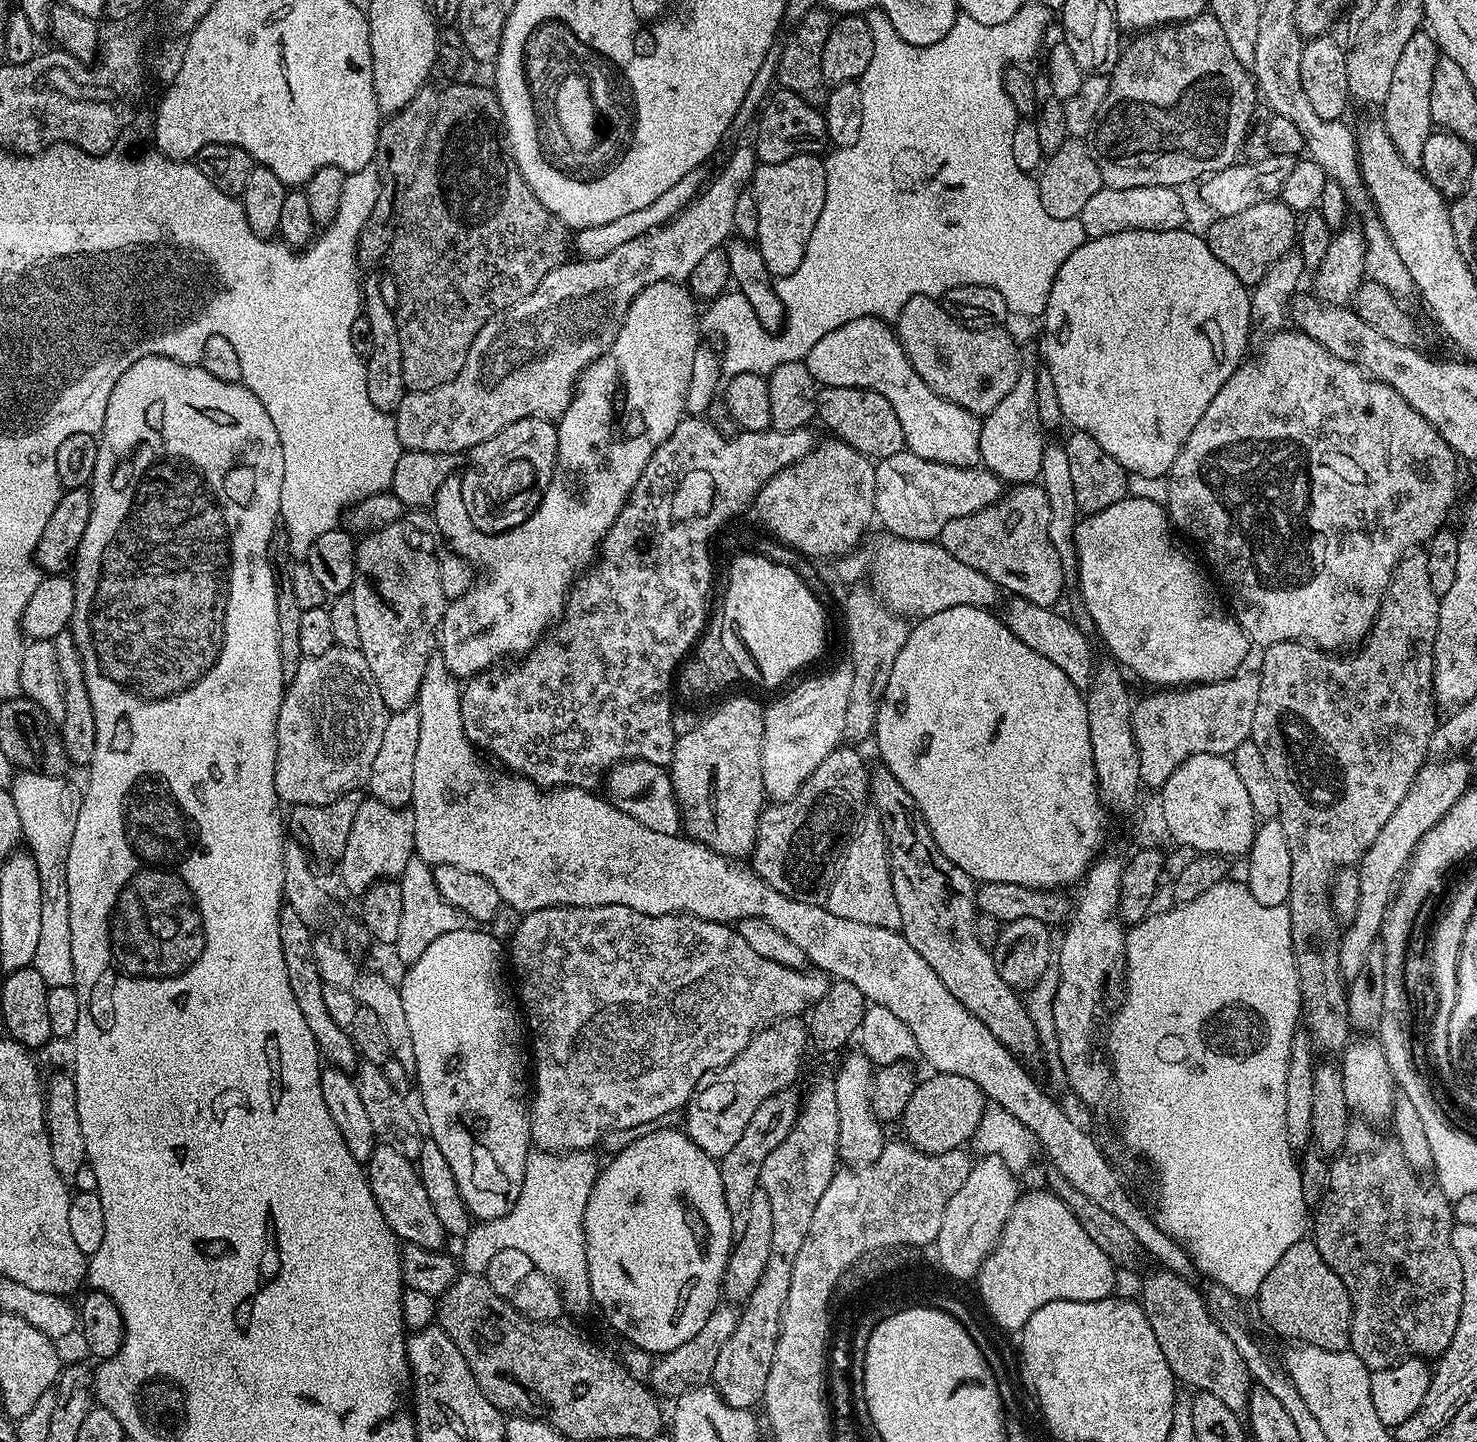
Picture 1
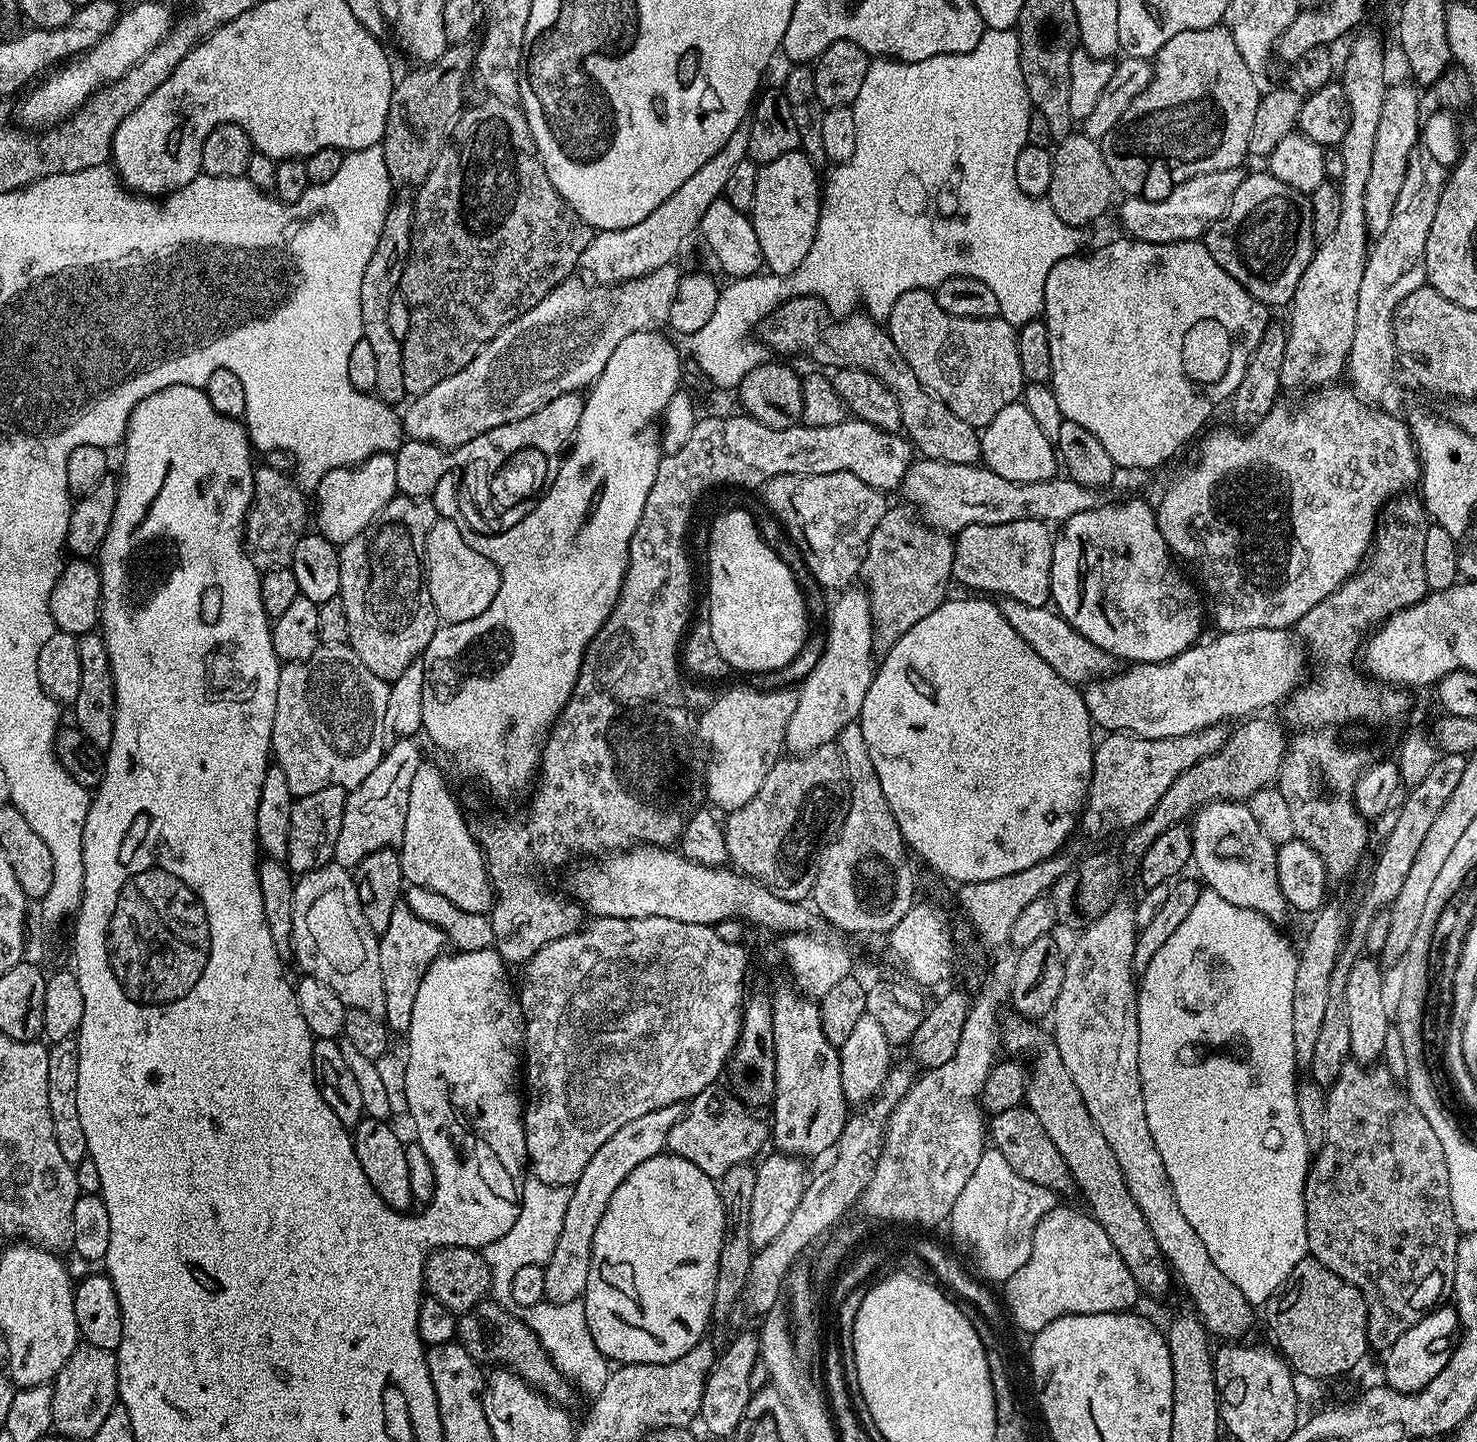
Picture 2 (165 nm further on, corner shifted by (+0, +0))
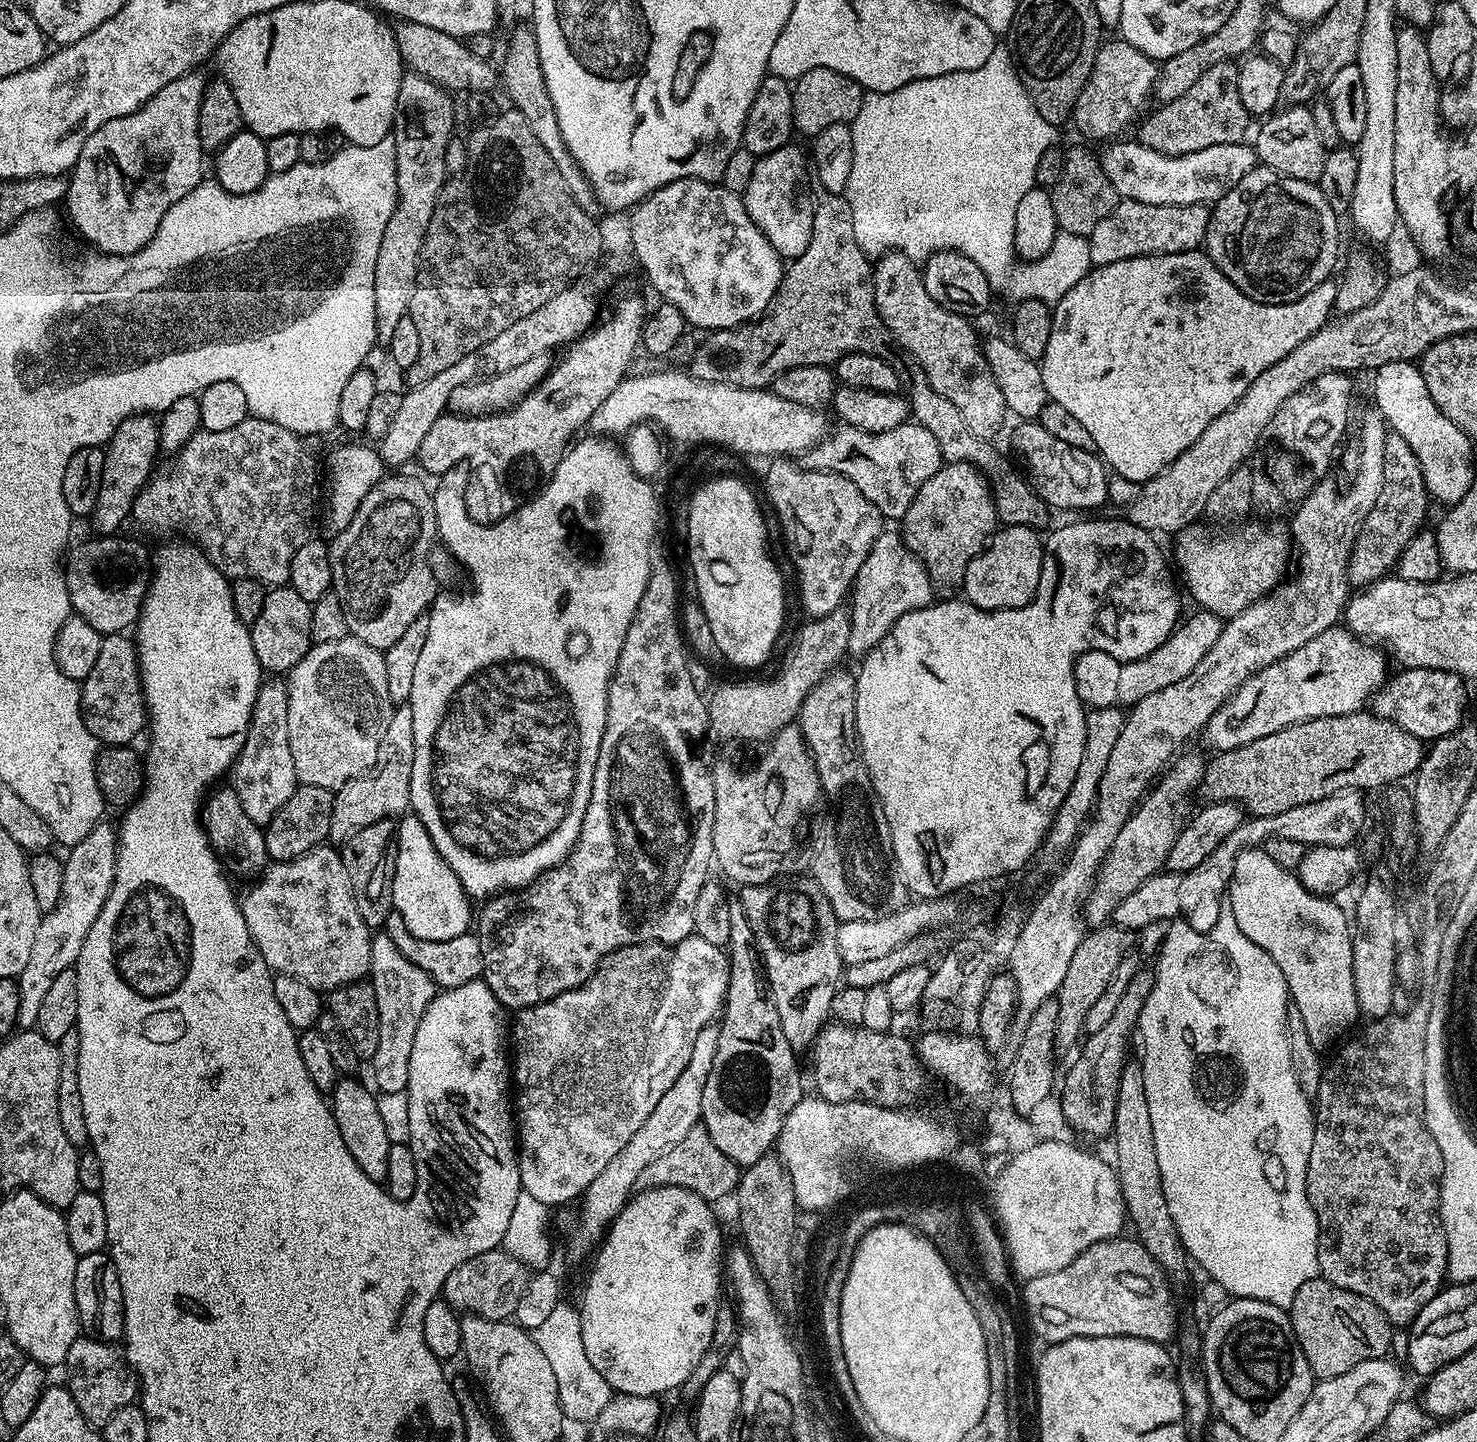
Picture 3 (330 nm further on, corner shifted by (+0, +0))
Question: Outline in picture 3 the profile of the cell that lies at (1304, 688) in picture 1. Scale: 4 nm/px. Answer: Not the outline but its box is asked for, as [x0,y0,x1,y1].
[1348,431,1430,590]

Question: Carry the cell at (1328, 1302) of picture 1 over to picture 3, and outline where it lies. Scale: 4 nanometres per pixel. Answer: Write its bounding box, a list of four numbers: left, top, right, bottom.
[1290,1278,1394,1381]

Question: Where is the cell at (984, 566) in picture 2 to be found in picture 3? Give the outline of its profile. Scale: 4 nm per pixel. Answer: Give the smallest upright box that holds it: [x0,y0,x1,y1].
[962,524,1044,612]

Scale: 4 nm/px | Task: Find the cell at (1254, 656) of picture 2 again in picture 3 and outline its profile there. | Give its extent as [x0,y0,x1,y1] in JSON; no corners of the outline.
[1202,627,1389,753]

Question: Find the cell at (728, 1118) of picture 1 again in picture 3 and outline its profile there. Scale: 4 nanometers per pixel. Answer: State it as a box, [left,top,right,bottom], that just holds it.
[636,1126,742,1202]

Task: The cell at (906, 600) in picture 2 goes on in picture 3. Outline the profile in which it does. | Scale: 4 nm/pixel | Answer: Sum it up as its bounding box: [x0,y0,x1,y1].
[902,463,997,594]

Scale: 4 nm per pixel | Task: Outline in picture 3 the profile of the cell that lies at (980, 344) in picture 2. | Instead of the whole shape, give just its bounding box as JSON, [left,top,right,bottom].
[872,252,1006,438]

